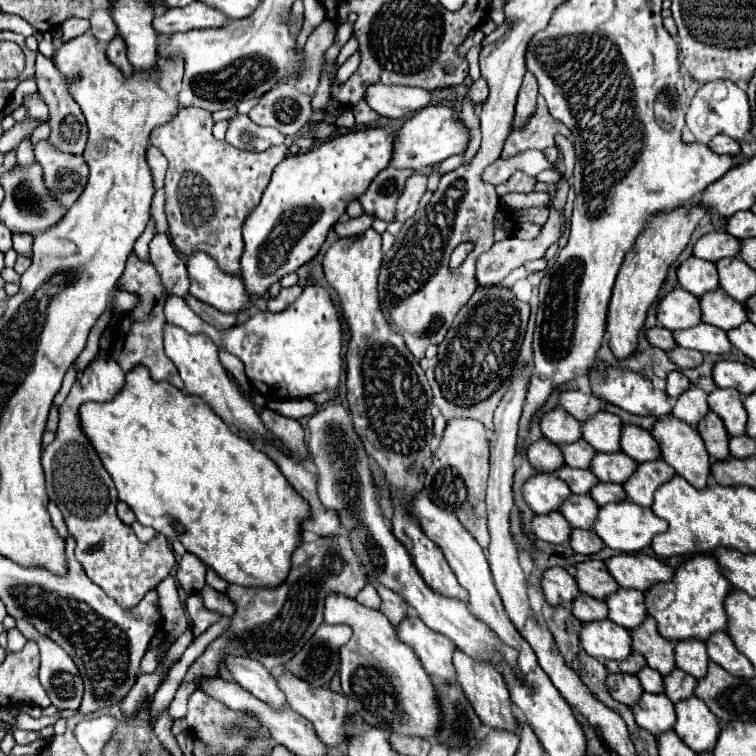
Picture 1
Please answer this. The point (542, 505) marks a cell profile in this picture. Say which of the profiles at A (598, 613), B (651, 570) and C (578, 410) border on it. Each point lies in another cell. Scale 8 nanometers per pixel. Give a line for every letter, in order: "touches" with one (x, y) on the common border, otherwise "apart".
A: apart
B: apart
C: apart

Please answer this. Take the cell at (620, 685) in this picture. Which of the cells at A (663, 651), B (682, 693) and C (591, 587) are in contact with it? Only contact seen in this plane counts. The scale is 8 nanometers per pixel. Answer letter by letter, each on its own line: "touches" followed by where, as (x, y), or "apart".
A: apart
B: apart
C: apart

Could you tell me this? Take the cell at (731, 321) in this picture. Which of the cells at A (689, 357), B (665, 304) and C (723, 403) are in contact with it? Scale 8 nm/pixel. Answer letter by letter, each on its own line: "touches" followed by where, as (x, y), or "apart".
A: apart
B: touches (700, 308)
C: apart

